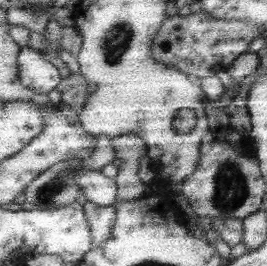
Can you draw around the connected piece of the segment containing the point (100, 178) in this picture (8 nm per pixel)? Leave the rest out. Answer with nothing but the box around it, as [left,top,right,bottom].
[79,168,119,206]

